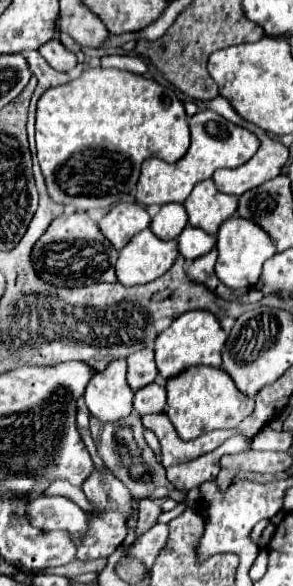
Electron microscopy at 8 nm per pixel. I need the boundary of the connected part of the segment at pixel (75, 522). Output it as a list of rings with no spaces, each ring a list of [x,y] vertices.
[[[55,495],[31,499],[31,503],[27,505],[27,519],[41,531],[67,531],[77,547],[89,523],[86,513],[73,501]]]

